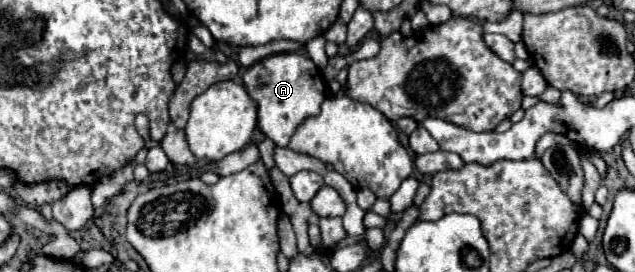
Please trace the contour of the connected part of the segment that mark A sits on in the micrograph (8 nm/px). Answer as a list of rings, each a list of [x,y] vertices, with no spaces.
[[[281,52],[259,60],[245,70],[241,82],[257,106],[259,130],[277,146],[287,146],[297,126],[305,118],[319,114],[319,106],[327,94],[327,84],[321,70],[313,64],[311,58],[299,52]]]

